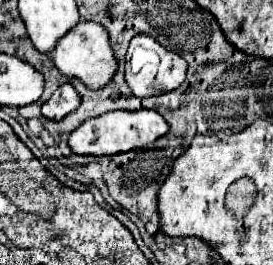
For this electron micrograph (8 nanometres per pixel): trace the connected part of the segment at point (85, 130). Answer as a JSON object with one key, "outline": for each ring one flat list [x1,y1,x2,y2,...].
{"outline":[[115,110,101,114,97,118,85,120,67,140,73,154,85,154,85,156,113,156,129,150,141,150,143,146,155,142,157,138,165,136,169,132,169,124,165,118,155,110]]}

